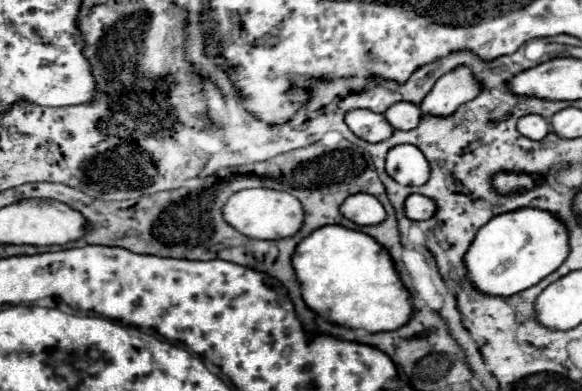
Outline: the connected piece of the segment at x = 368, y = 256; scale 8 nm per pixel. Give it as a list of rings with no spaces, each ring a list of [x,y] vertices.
[[[344,226],[318,228],[298,244],[292,256],[292,266],[296,268],[296,276],[302,286],[302,298],[308,308],[312,308],[330,322],[348,328],[364,328],[368,332],[386,332],[402,328],[412,318],[410,292],[402,284],[388,250],[370,234],[364,234],[360,230],[348,230]]]

